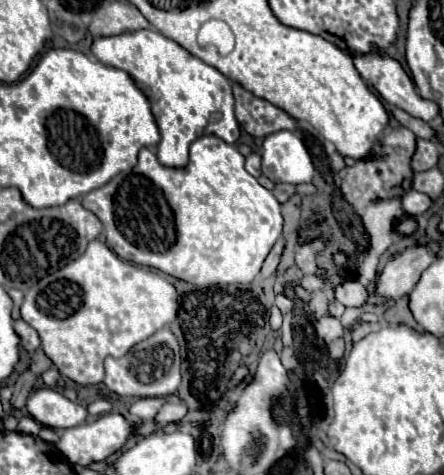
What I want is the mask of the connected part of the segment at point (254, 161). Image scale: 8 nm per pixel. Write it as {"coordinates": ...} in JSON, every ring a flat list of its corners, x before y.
{"coordinates":[[251,153,247,159,245,159,245,169,253,175,253,177,259,177,261,175,261,157]]}

